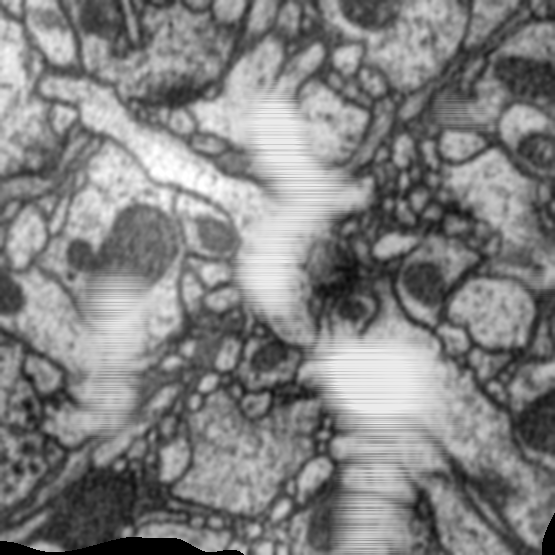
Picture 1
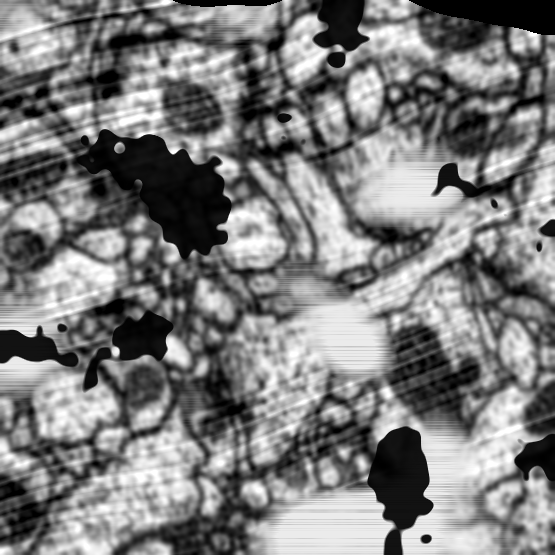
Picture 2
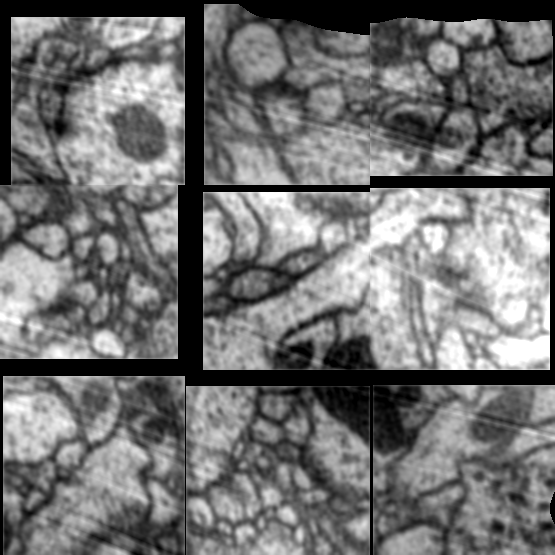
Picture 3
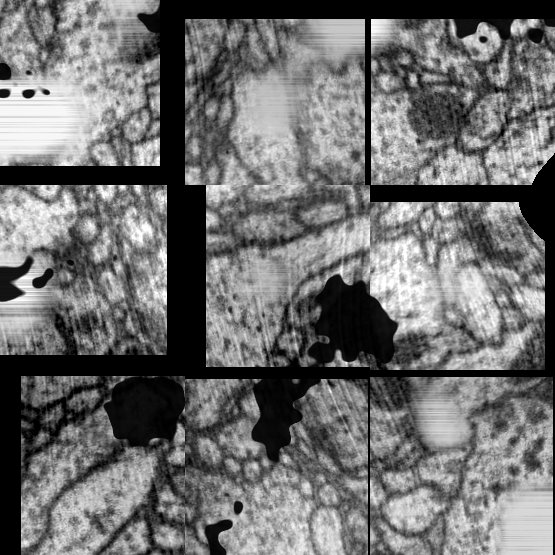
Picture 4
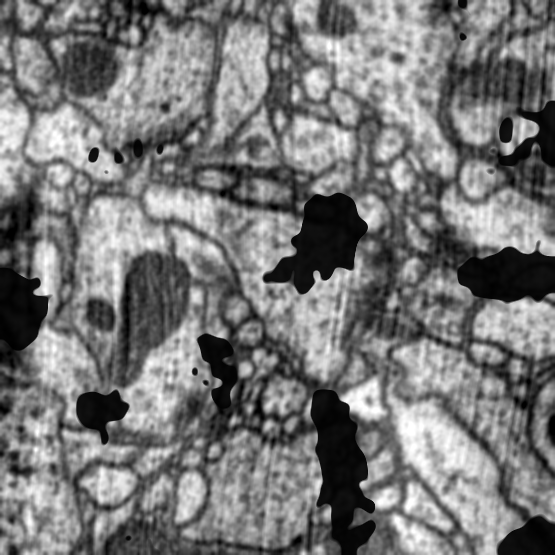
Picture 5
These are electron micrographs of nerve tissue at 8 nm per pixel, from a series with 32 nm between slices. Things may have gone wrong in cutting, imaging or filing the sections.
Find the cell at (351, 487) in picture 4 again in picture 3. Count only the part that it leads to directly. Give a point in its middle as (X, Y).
(362, 528)

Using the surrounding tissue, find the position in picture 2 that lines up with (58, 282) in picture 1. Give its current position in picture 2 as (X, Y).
(489, 401)

